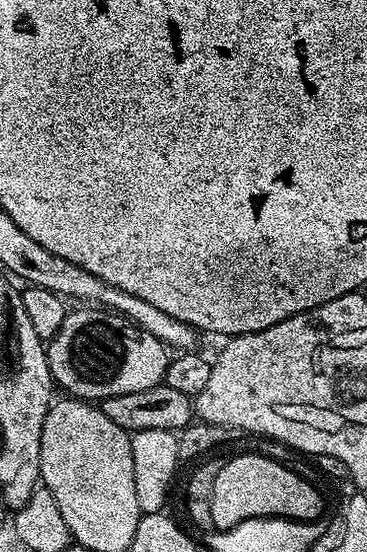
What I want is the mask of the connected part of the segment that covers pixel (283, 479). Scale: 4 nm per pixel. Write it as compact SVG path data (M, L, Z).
M260 453L227 458L222 471L218 471L218 479L214 479L214 491L210 495L210 519L212 529L216 531L233 529L247 521L260 521L263 517L316 523L321 520L319 517L323 509L323 495L302 474Z

